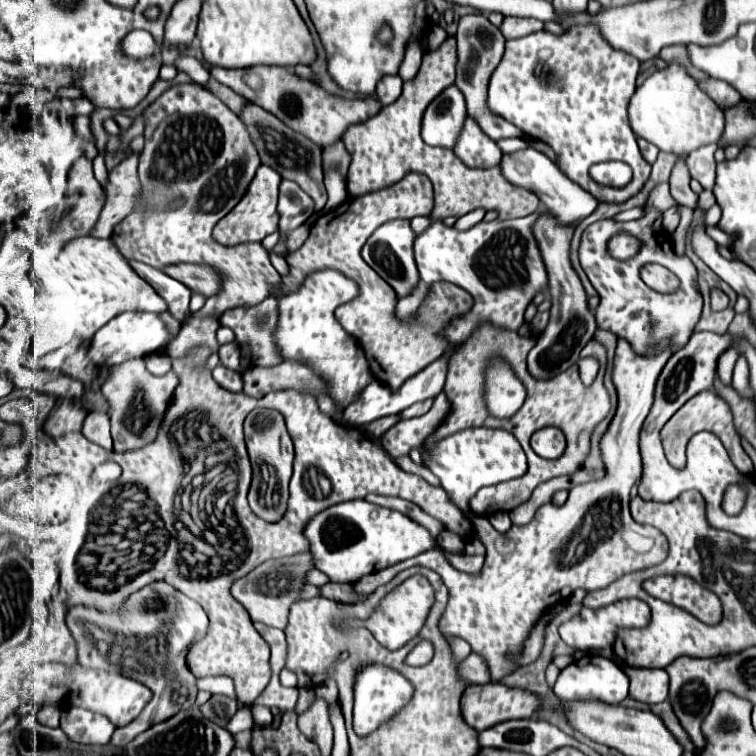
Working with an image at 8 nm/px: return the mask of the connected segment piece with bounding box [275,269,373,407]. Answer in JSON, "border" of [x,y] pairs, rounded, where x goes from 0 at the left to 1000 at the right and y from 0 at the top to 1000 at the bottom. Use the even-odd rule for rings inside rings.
{"border":[[[417,358],[406,366],[406,372],[398,374],[393,385],[374,390],[369,396],[369,438],[364,440],[364,448],[380,478],[409,478],[427,499],[433,499],[438,504],[440,528],[456,538],[485,507],[493,504],[493,496],[488,491],[480,462],[475,459],[475,454],[470,456],[470,451],[462,448],[462,443],[440,417],[440,411],[451,401],[459,401],[472,390],[470,374],[448,369],[451,364],[446,358]]]}

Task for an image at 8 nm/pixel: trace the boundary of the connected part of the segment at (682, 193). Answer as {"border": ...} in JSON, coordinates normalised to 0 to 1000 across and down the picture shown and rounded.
{"border":[[[898,208],[890,229],[888,229],[888,258],[898,271],[909,271],[914,276],[925,276],[922,258],[911,247],[911,226],[906,221],[906,208]]]}

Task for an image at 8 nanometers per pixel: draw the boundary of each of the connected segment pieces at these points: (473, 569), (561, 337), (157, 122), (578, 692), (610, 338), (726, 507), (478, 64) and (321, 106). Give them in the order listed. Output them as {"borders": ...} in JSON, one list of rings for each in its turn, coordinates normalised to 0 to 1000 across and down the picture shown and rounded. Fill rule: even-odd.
{"borders":[[[[591,731],[591,739],[594,739],[594,745],[599,745],[602,753],[607,753],[612,758],[623,758],[623,761],[634,761],[639,753],[639,742],[642,742],[636,734],[620,737],[615,731],[607,731],[607,734]]],[[[718,282],[713,287],[713,292],[708,295],[708,313],[713,316],[713,329],[718,332],[718,348],[724,353],[726,385],[729,385],[729,398],[731,398],[726,430],[710,446],[705,462],[700,464],[700,472],[697,472],[700,493],[708,501],[731,501],[739,493],[745,493],[747,488],[753,488],[758,480],[763,480],[769,462],[774,459],[774,454],[779,448],[784,448],[784,440],[790,435],[787,419],[776,409],[774,382],[753,345],[755,311],[758,311],[758,300],[742,300],[724,282]]],[[[254,107],[237,110],[221,118],[192,144],[189,152],[192,153],[189,176],[192,192],[184,205],[183,234],[189,245],[189,258],[194,269],[205,274],[205,279],[192,290],[165,290],[163,295],[157,295],[157,300],[152,300],[152,311],[147,311],[147,316],[152,316],[157,332],[163,332],[168,343],[187,345],[208,356],[216,356],[216,351],[229,351],[229,348],[261,348],[261,351],[279,351],[282,356],[287,356],[292,372],[290,388],[274,393],[269,409],[261,417],[284,417],[284,422],[290,422],[290,417],[298,409],[313,403],[340,403],[351,393],[370,389],[372,364],[361,356],[356,345],[356,335],[345,327],[345,321],[321,321],[311,327],[298,327],[287,321],[279,311],[287,292],[295,290],[324,258],[332,237],[337,234],[340,221],[345,218],[343,202],[316,152],[308,149],[276,118]],[[237,258],[245,261],[247,269],[231,279],[216,279],[216,271]]],[[[774,866],[769,872],[758,874],[753,882],[747,882],[739,890],[731,914],[747,930],[784,925],[784,927],[813,933],[813,930],[821,930],[829,922],[829,917],[832,917],[832,896],[808,872],[800,872],[795,866]]],[[[790,435],[787,448],[792,448],[792,451],[803,459],[803,488],[800,496],[806,496],[810,504],[811,474],[816,459],[816,444],[811,443],[808,438],[795,438],[795,435]]],[[[964,644],[956,660],[956,676],[962,676],[962,681],[975,681],[980,673],[983,673],[983,649],[978,649],[978,644]]],[[[615,20],[607,25],[607,38],[604,38],[602,52],[604,52],[604,73],[607,73],[602,112],[615,126],[618,149],[628,152],[628,157],[634,157],[634,165],[639,165],[639,173],[644,173],[644,179],[649,179],[649,184],[655,184],[655,187],[660,187],[665,181],[697,181],[679,163],[660,157],[657,152],[649,152],[649,147],[644,147],[644,139],[642,139],[644,104],[649,102],[649,94],[657,89],[657,83],[665,73],[665,65],[668,65],[665,62],[668,49],[665,49],[663,38],[655,36],[652,30],[647,30],[647,25],[642,20]]],[[[337,86],[327,91],[298,91],[298,89],[279,89],[279,102],[290,110],[306,115],[311,123],[321,126],[327,134],[358,147],[374,163],[385,165],[390,173],[409,179],[411,187],[422,189],[425,194],[438,192],[446,187],[462,165],[480,163],[488,155],[504,147],[504,136],[499,131],[451,131],[430,123],[417,110],[388,99],[382,91],[364,89],[364,86]]]]}

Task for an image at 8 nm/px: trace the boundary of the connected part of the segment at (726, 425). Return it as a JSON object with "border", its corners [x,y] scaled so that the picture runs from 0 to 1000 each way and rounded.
{"border":[[[930,517],[919,525],[914,525],[903,538],[901,538],[888,554],[878,562],[874,570],[874,581],[877,581],[877,591],[880,591],[880,602],[885,604],[888,615],[893,615],[893,591],[890,591],[890,571],[893,570],[893,591],[896,591],[896,620],[903,620],[906,618],[906,589],[909,583],[926,570],[940,570],[946,573],[948,578],[954,578],[954,586],[959,589],[962,599],[967,602],[967,610],[980,618],[983,626],[996,626],[996,612],[991,607],[991,602],[983,597],[980,586],[978,586],[978,575],[970,565],[970,549],[967,549],[967,541],[964,536],[951,525],[946,522],[943,517]]]}

